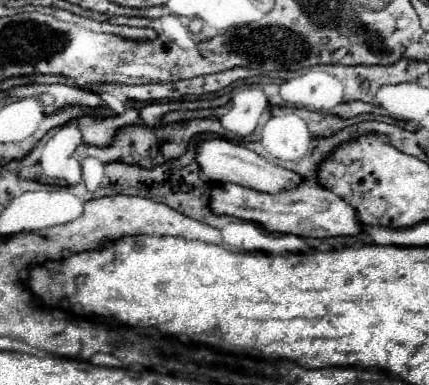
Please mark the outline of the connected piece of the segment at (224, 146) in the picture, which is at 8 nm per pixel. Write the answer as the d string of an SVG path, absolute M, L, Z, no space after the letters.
M215 138L215 140L207 140L203 144L199 144L197 148L197 164L201 168L201 172L205 174L207 180L211 182L233 182L233 184L239 184L239 186L245 186L245 188L251 188L251 190L259 190L259 192L267 192L267 194L277 194L277 192L283 192L283 190L291 190L291 188L297 188L303 178L287 168L281 168L279 164L273 164L273 162L267 162L265 158L261 158L259 154L255 154L253 150L241 146L241 144L233 144L229 140L221 140L221 138Z

